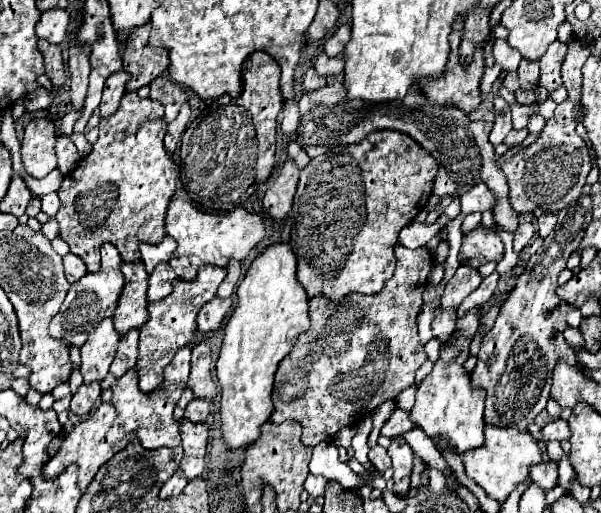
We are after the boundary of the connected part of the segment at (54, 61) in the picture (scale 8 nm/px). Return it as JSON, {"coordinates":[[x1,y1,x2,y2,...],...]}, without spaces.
{"coordinates":[[38,41,38,51,44,57,44,69,48,79,52,81,54,87,64,85,66,81,66,67,64,67,64,59,62,59,62,51,58,45,52,45,48,41]]}

